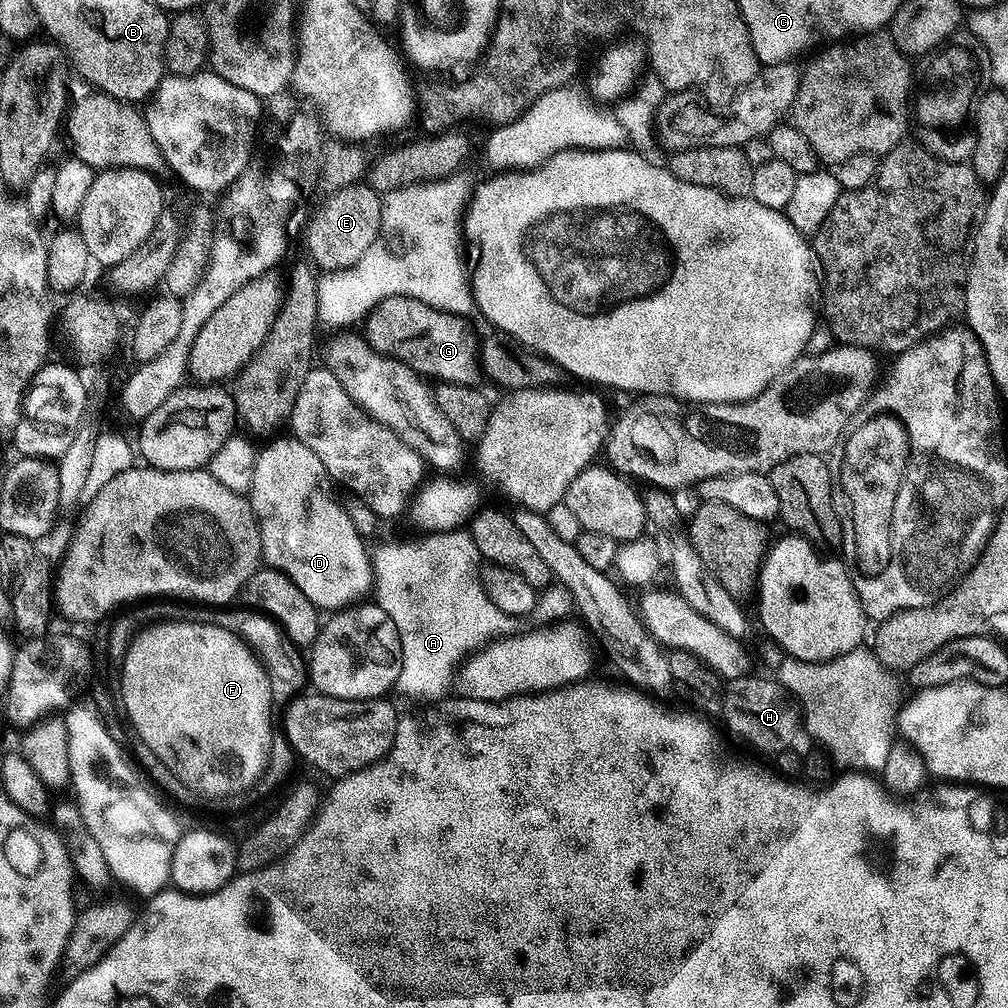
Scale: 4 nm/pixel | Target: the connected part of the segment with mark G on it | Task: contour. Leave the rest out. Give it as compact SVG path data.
M391 296L382 302L378 302L378 306L372 308L372 311L368 313L366 319L363 321L362 327L364 327L362 335L373 350L381 352L383 356L390 356L393 360L402 361L406 367L414 369L421 377L429 378L428 376L437 376L435 379L445 384L462 384L465 386L476 386L481 383L479 380L482 380L482 369L480 367L480 344L478 343L478 336L476 340L475 334L472 333L474 331L473 325L462 316L456 316L452 312L443 312L440 308L430 306L421 300L412 300L409 296Z

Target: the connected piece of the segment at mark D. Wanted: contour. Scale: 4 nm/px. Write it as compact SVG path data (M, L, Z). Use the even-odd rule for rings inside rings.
M285 434L285 436L277 435L275 438L269 439L265 448L261 447L256 454L256 461L254 462L254 478L250 482L250 490L246 493L250 506L252 507L252 513L256 516L256 526L260 530L260 551L263 559L266 561L269 569L276 569L282 574L288 576L289 580L293 582L294 586L302 590L306 598L310 600L313 606L317 610L339 610L355 605L357 602L363 601L364 596L369 595L370 589L374 584L374 564L370 559L370 552L364 549L364 540L360 537L360 532L356 529L356 524L352 521L352 516L335 500L332 496L327 496L326 493L320 489L319 476L325 475L322 462L318 462L318 454L314 454L314 450L310 450L310 446L306 446L301 440L296 439L291 434Z

